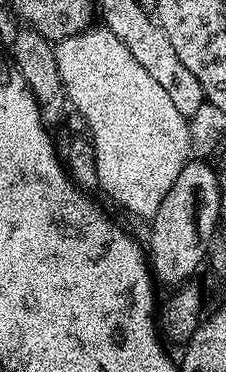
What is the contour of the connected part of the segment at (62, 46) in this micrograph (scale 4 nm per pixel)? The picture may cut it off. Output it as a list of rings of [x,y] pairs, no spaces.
[[[92,26],[83,32],[67,36],[64,40],[58,41],[54,45],[54,49],[60,78],[63,80],[63,91],[69,97],[70,107],[72,109],[75,107],[87,119],[87,124],[91,127],[89,139],[96,154],[98,187],[101,192],[104,192],[109,199],[116,200],[125,211],[132,212],[135,216],[144,216],[144,218],[155,216],[157,206],[161,206],[165,194],[169,194],[169,186],[173,186],[171,181],[171,120],[179,120],[182,116],[181,110],[177,110],[177,106],[173,106],[169,94],[165,94],[165,89],[141,67],[141,62],[137,62],[137,58],[133,58],[133,54],[129,54],[129,49],[121,42],[121,38],[117,38],[117,34],[113,34],[105,27]]]

